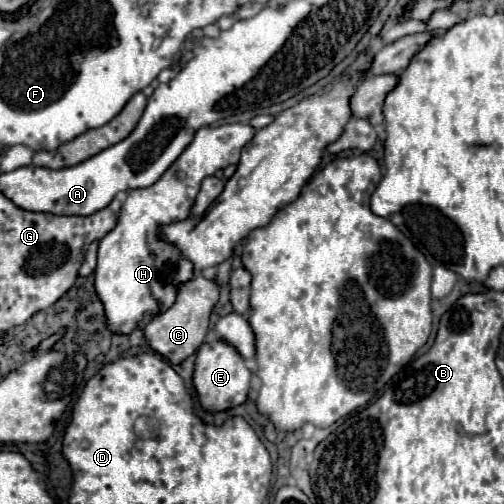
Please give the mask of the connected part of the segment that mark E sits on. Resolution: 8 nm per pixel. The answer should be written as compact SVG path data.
M211 341L199 347L195 369L193 369L193 387L197 389L199 403L205 411L217 413L217 411L227 411L243 405L247 401L249 383L251 383L251 371L245 367L243 359L229 343Z

